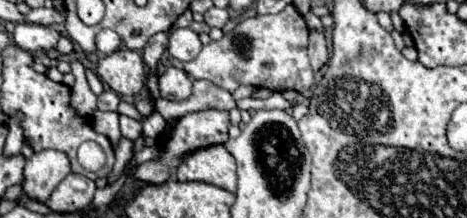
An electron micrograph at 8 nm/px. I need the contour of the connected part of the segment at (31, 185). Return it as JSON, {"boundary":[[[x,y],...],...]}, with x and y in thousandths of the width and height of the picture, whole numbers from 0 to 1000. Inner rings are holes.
{"boundary":[[[90,688],[51,761],[47,872],[60,908],[99,927],[111,872],[150,798],[146,716],[128,688]]]}

